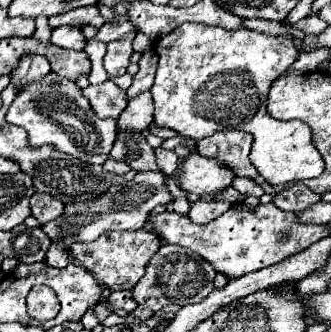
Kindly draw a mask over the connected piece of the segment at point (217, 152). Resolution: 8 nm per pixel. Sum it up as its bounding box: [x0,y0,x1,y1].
[197,131,283,195]

